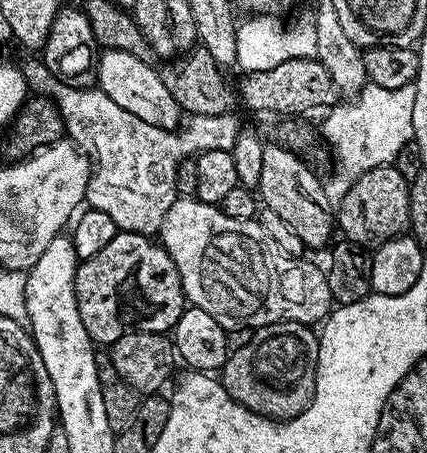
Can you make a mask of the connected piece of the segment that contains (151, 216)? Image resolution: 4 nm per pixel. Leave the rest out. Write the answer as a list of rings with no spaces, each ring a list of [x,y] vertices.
[[[39,58],[32,59],[28,64],[23,64],[22,67],[25,81],[27,86],[31,88],[37,96],[51,99],[55,106],[60,111],[60,116],[63,118],[63,125],[67,138],[75,144],[77,148],[89,159],[89,175],[87,181],[87,193],[85,195],[85,202],[91,210],[98,212],[107,213],[113,218],[117,230],[138,232],[139,235],[153,236],[160,230],[162,221],[165,220],[166,213],[170,211],[171,205],[178,197],[177,193],[177,167],[180,162],[184,159],[191,158],[201,151],[208,151],[210,149],[222,149],[223,151],[231,151],[235,144],[235,139],[238,137],[242,128],[242,123],[235,119],[235,114],[229,113],[227,115],[191,115],[189,119],[181,126],[180,132],[168,131],[162,129],[160,126],[147,124],[146,121],[139,120],[138,117],[134,116],[134,113],[129,113],[126,109],[119,108],[110,97],[106,97],[106,93],[97,89],[96,87],[71,87],[66,85],[62,81],[58,81],[58,77],[54,77],[54,73],[50,73],[50,69],[46,69],[46,65]]]

